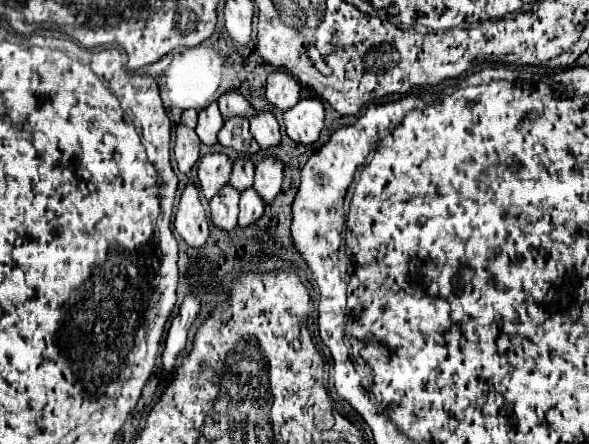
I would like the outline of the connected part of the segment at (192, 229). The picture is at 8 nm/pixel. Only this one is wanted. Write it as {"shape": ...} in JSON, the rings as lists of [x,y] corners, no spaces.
{"shape":[[[188,181],[188,185],[180,197],[174,227],[180,233],[180,237],[184,239],[184,243],[190,247],[202,247],[208,241],[208,219],[206,219],[204,207],[200,203],[198,189],[194,187],[192,181]]]}

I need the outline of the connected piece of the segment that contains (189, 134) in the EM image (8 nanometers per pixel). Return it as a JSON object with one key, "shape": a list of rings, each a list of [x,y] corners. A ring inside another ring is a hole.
{"shape":[[[188,109],[182,113],[182,119],[176,127],[176,147],[174,147],[174,157],[178,163],[178,169],[182,173],[190,173],[190,169],[198,163],[200,159],[200,141],[196,135],[196,117],[198,111]]]}

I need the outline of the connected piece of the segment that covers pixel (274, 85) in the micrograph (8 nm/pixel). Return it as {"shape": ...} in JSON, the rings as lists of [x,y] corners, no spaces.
{"shape":[[[270,73],[266,81],[266,97],[276,109],[288,111],[300,101],[300,85],[286,73]]]}

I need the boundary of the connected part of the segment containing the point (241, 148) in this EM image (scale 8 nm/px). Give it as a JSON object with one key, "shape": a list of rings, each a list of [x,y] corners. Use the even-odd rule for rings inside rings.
{"shape":[[[242,117],[228,119],[222,127],[222,131],[218,133],[218,143],[224,149],[232,149],[234,153],[244,155],[244,157],[256,155],[260,149],[248,127],[250,127],[248,119],[242,119]]]}

